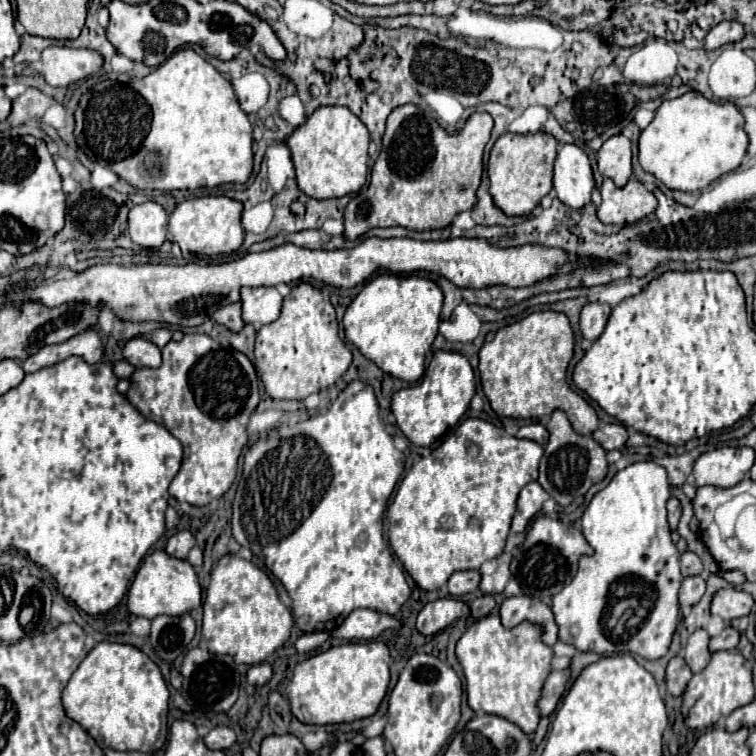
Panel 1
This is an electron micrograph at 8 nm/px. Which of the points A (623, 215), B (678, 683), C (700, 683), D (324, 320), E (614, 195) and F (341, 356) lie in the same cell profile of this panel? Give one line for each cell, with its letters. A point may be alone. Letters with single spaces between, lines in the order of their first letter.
A E
B
C
D F

